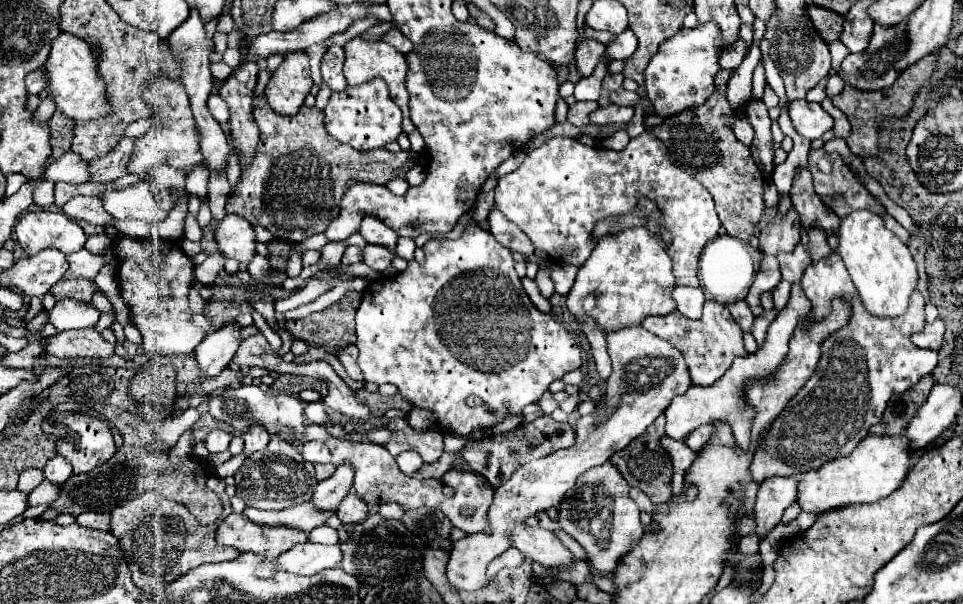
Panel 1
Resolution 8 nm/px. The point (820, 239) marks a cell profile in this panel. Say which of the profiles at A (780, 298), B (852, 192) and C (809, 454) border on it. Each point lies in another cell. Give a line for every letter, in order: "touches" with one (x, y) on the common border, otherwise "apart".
A: apart
B: apart
C: touches (823, 257)

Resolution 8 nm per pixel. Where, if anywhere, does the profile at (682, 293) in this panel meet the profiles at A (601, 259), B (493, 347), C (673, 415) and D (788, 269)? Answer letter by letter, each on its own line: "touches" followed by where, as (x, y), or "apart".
A: touches (671, 297)
B: apart
C: apart
D: apart

